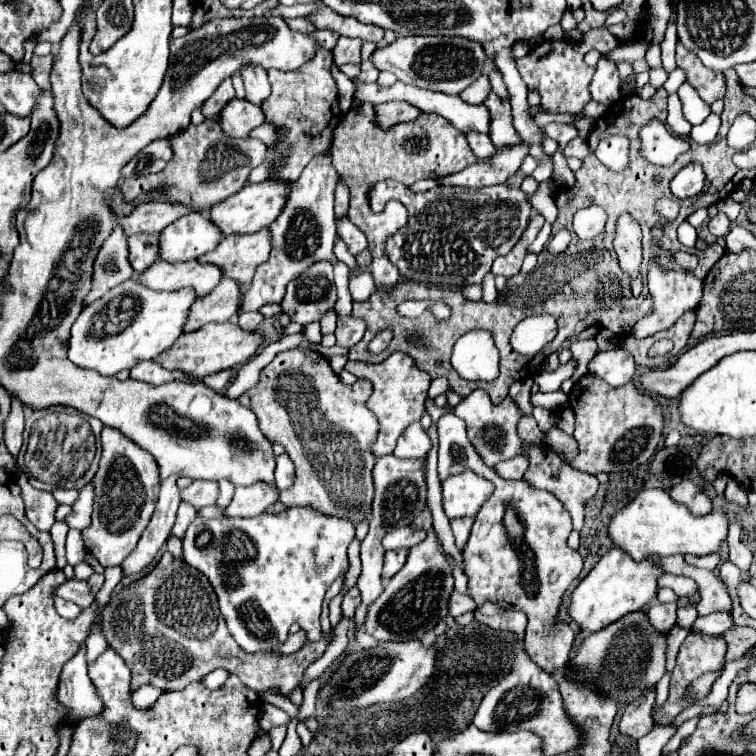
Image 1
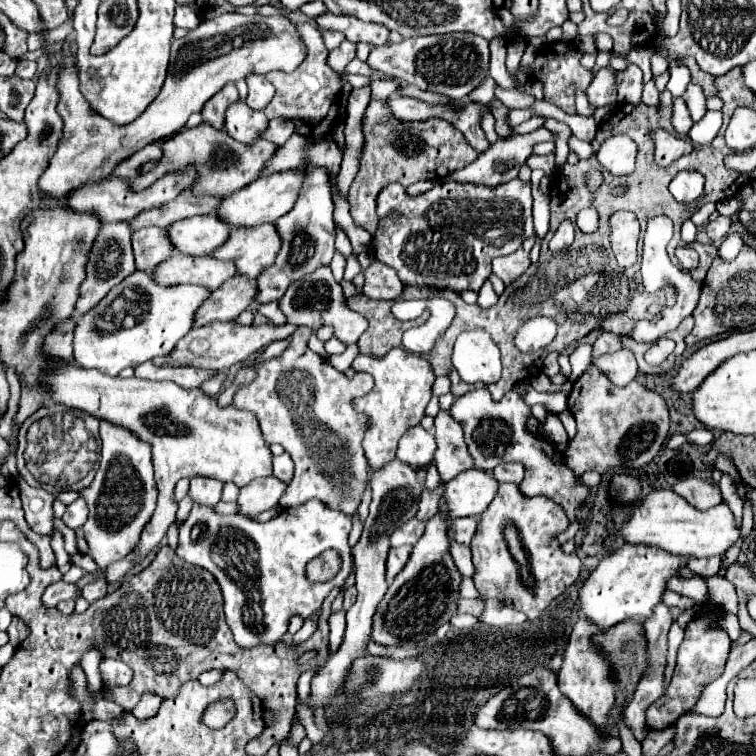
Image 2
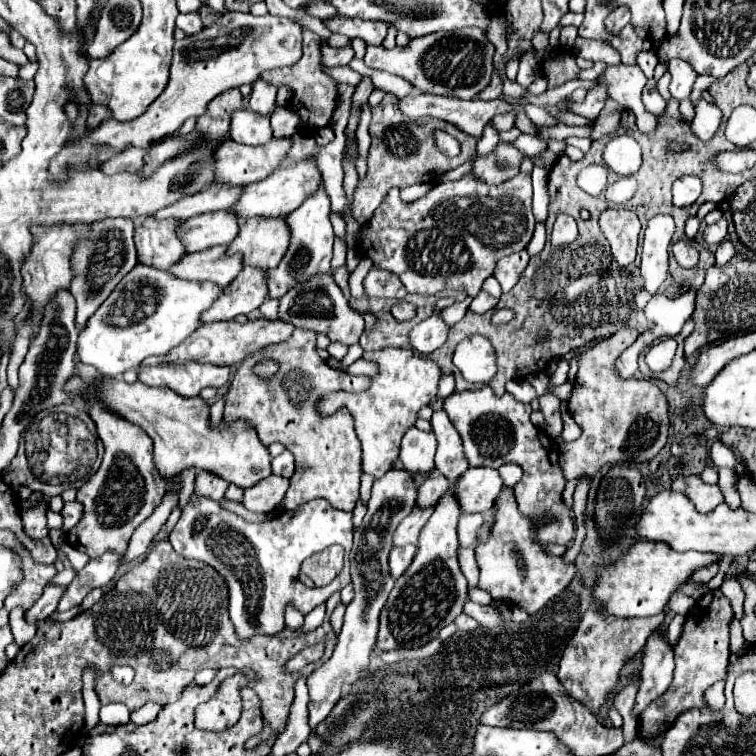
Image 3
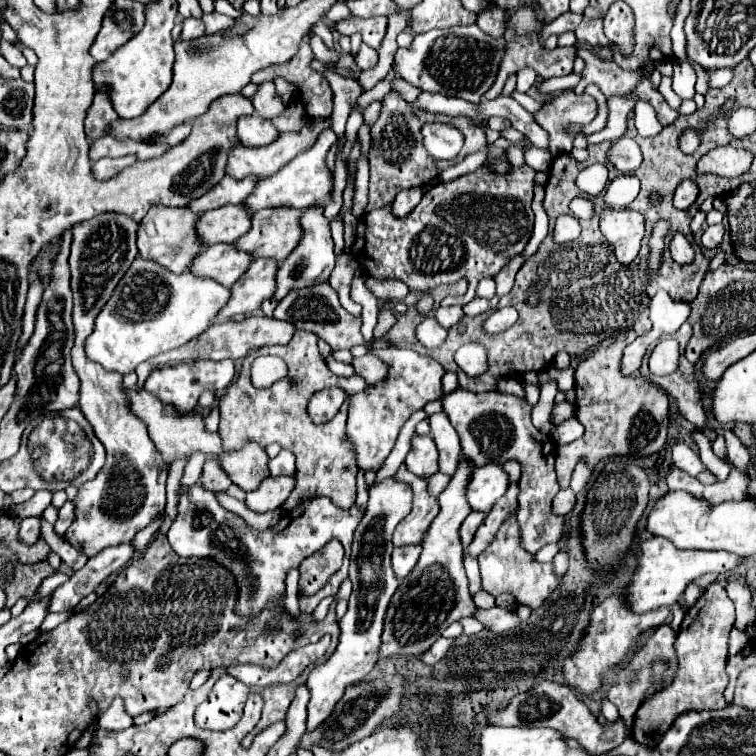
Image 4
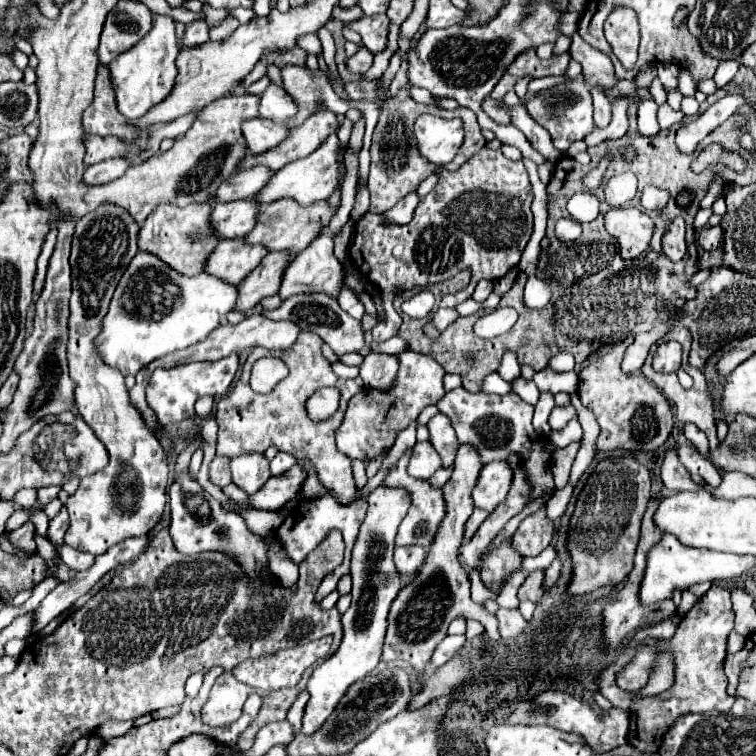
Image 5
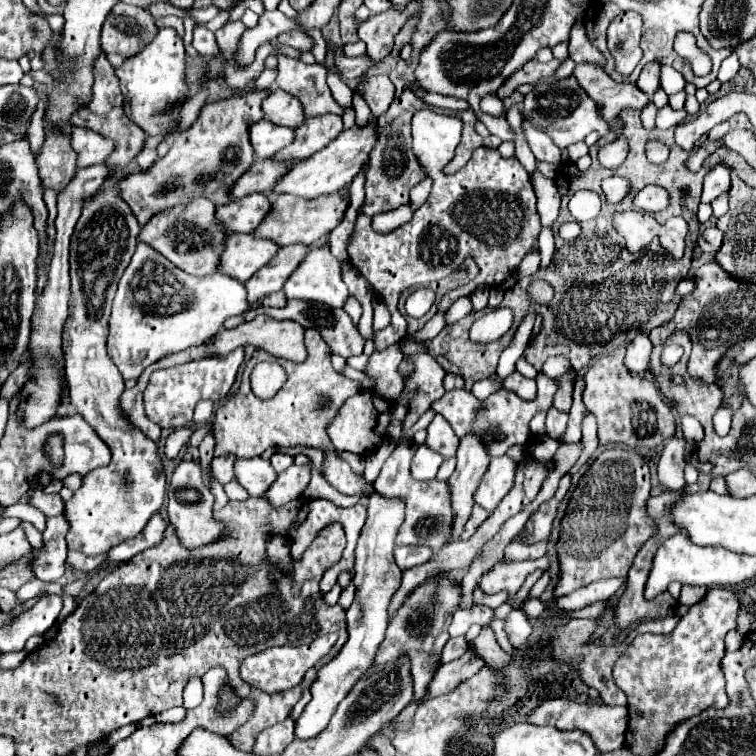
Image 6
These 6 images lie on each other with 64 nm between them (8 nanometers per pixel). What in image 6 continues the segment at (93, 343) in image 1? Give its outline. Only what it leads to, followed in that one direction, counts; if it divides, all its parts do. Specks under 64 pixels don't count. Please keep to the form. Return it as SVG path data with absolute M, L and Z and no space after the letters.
M138 242L136 252L132 256L130 266L126 268L124 276L120 278L118 292L112 306L110 316L110 334L108 334L108 356L116 364L116 368L122 374L122 380L138 378L146 366L154 364L156 360L186 350L190 346L200 346L204 340L212 338L222 322L230 316L242 316L250 310L246 286L238 282L236 278L230 278L222 272L216 272L212 276L190 276L184 270L178 270L170 260L162 258L154 248L150 248L146 242Z

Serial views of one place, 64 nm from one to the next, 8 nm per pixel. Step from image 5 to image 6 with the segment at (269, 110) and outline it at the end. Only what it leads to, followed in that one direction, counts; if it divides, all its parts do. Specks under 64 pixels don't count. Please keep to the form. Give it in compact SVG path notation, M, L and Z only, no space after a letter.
M280 88L272 90L272 94L262 102L262 108L266 112L266 118L278 126L296 130L304 124L304 108L300 100Z

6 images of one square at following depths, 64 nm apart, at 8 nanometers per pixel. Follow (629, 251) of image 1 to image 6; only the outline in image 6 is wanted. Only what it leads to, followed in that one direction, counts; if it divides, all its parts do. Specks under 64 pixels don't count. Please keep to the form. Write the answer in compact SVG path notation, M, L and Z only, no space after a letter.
M622 212L614 214L616 230L626 238L626 248L630 252L644 250L654 236L660 232L660 224L648 212Z

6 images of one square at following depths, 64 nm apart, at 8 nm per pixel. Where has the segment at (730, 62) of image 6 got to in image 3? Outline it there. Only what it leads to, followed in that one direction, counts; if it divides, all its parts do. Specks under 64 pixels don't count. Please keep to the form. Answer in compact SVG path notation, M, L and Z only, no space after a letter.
M709 74L699 75L698 80L696 80L696 84L694 84L694 92L692 92L692 100L694 100L694 104L696 104L696 98L700 96L700 92L702 92L702 90L708 90L714 82L720 79L721 78L716 78Z

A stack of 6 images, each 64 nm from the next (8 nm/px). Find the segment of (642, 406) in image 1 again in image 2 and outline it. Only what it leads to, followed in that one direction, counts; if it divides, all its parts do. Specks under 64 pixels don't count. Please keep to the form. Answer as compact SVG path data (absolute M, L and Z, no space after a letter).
M604 332L592 346L592 360L588 370L574 382L574 388L568 396L568 410L578 424L578 434L564 450L564 462L578 476L588 470L604 474L606 470L616 468L642 468L654 460L668 436L668 408L658 392L636 380L626 386L616 386L600 368L596 368L596 358L622 348L622 336Z

